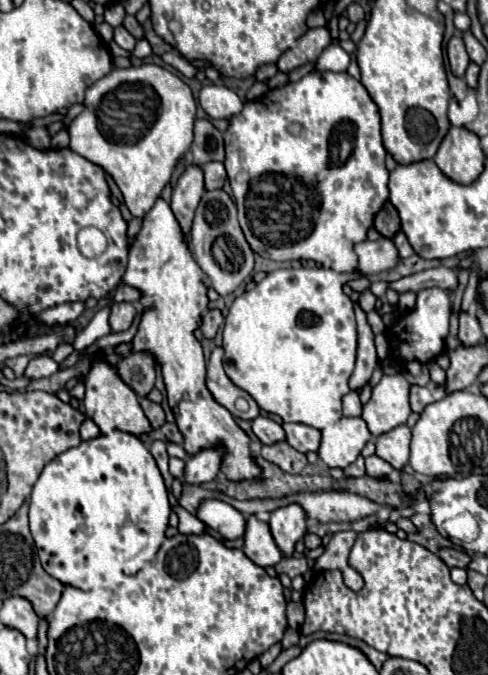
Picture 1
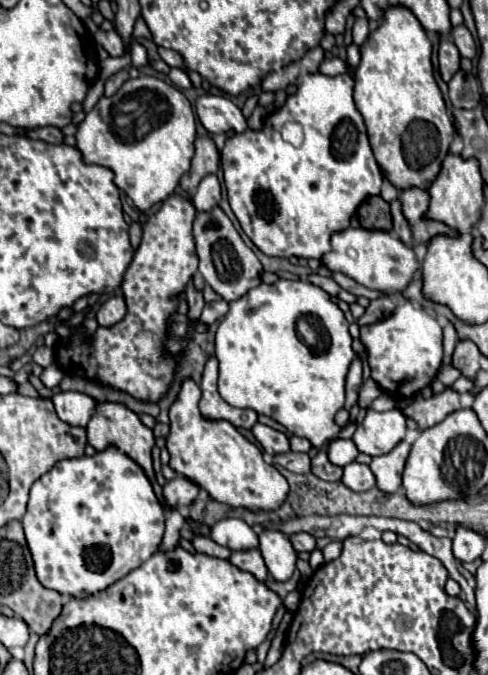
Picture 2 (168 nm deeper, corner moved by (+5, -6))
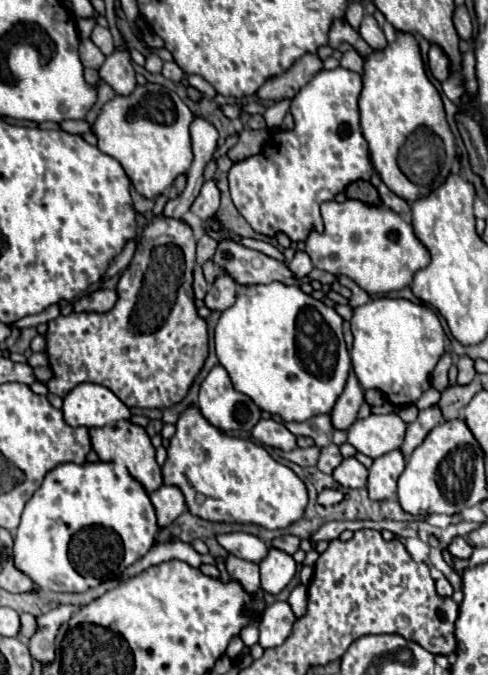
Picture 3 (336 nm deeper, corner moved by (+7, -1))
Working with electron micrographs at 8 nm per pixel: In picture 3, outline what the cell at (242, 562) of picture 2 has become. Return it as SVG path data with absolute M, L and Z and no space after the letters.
M229 554L225 560L225 568L227 568L229 576L235 578L239 584L243 584L243 588L247 592L259 592L261 590L259 564L249 562L249 560L241 560L241 558Z

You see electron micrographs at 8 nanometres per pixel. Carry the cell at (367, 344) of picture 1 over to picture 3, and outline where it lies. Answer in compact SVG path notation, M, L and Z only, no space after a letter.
M351 372L347 378L347 384L345 384L345 390L339 396L339 400L331 412L333 426L339 430L347 430L353 424L353 420L357 418L357 410L359 410L361 402L363 402L363 388L361 388L357 376Z

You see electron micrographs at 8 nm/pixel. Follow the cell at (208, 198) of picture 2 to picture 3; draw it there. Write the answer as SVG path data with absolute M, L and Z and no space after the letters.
M205 180L199 196L195 198L195 202L191 206L191 212L195 216L199 216L201 220L207 220L207 218L215 216L217 208L219 208L219 188L217 188L215 180Z

